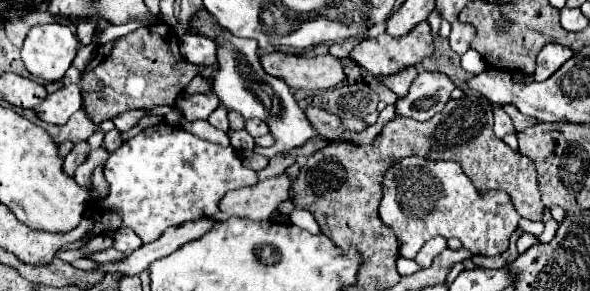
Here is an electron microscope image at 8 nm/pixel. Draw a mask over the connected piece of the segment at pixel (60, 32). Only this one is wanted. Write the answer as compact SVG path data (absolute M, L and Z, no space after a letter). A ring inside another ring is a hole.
M33 25L25 37L21 59L31 75L61 81L75 59L77 47L77 39L67 25Z

